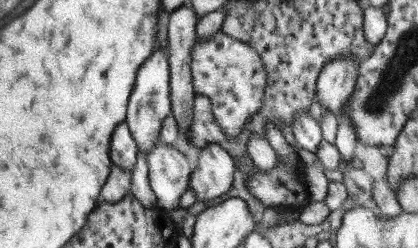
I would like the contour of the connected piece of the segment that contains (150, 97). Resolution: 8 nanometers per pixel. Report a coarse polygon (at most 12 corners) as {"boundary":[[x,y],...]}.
{"boundary":[[167,48],[136,72],[125,120],[147,156],[171,115]]}

